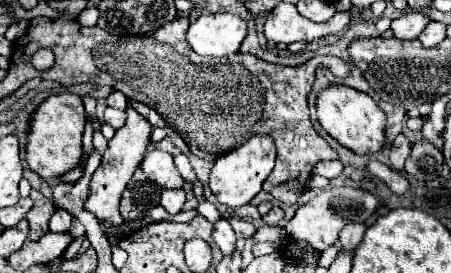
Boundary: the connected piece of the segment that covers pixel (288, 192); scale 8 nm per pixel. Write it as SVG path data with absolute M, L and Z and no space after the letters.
M237 53L237 67L241 67L245 75L253 75L253 79L261 83L261 91L265 91L265 107L261 107L261 133L271 135L276 144L275 167L264 182L263 190L270 193L274 199L287 205L298 202L301 193L305 191L307 179L315 163L337 159L337 153L327 145L323 137L317 135L309 119L307 95L313 87L315 71L319 65L321 65L319 57L299 67L285 67L285 65L267 63L253 55Z

